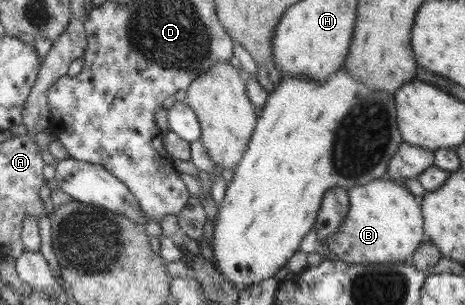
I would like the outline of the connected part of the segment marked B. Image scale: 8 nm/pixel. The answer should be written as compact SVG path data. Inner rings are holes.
M389 178L375 179L363 186L356 186L348 192L350 212L342 224L328 240L328 249L320 250L323 259L337 259L344 263L374 264L374 263L408 263L420 244L426 239L423 231L423 215L421 205L404 182L392 181Z

